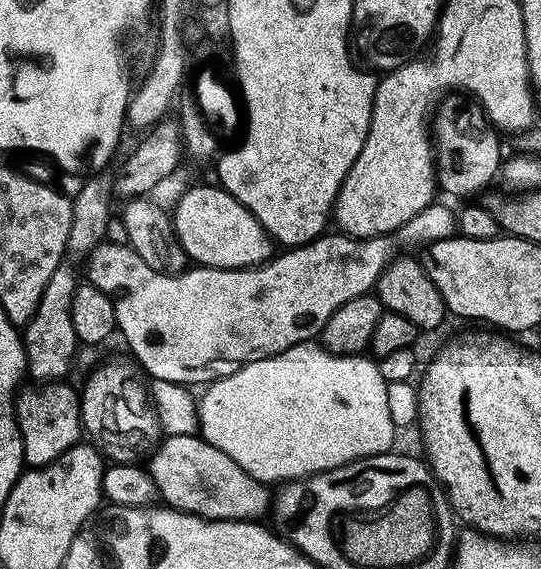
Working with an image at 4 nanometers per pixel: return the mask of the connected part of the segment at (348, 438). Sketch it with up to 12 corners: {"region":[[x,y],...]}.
{"region":[[301,342],[204,387],[200,437],[266,484],[383,454],[390,383]]}

